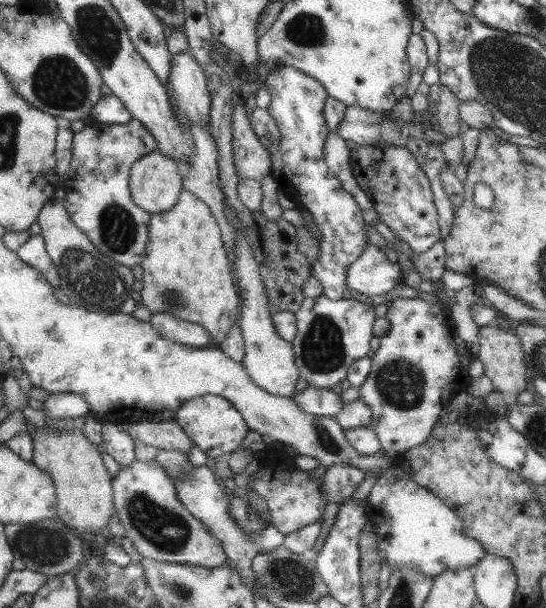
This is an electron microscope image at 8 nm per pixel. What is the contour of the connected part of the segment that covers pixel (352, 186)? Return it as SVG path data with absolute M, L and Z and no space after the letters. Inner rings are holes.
M330 131L325 150L327 166L341 181L344 190L348 191L352 195L352 198L356 199L356 203L360 205L365 227L375 227L378 213L373 208L373 202L366 195L366 191L361 189L358 182L356 182L352 172L352 165L350 165L352 155L350 155L350 148L346 145L346 141L337 131Z

